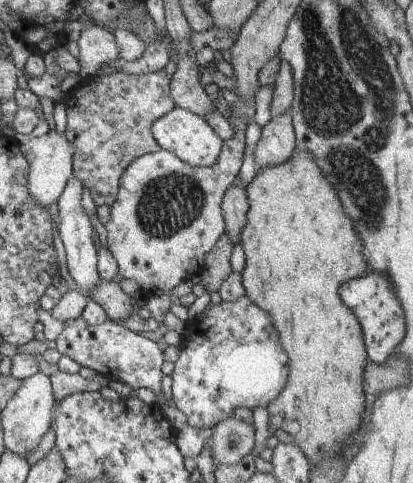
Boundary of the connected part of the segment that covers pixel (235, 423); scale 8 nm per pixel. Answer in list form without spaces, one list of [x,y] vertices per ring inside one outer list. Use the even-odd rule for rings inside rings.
[[[230,416],[216,424],[205,443],[211,448],[214,465],[234,464],[255,448],[255,428]]]

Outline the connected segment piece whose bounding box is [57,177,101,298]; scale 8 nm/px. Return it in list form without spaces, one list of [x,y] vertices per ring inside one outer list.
[[[70,178],[57,201],[58,215],[61,218],[58,232],[65,248],[68,272],[70,272],[74,282],[78,284],[80,291],[89,298],[92,288],[96,288],[100,284],[101,277],[97,270],[97,250],[92,237],[93,227],[81,204],[82,192],[82,182],[78,178]]]

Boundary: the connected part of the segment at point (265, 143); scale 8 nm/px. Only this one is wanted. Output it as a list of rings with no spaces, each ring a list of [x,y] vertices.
[[[289,109],[281,116],[274,116],[262,128],[262,136],[254,150],[257,171],[268,166],[278,166],[290,160],[296,150],[296,136],[292,126],[292,113]]]

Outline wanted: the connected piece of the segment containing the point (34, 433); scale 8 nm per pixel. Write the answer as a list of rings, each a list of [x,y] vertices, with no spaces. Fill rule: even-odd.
[[[39,371],[34,376],[22,380],[22,386],[1,410],[5,450],[20,454],[22,457],[36,450],[42,436],[48,432],[53,421],[54,403],[51,378],[46,374]]]

